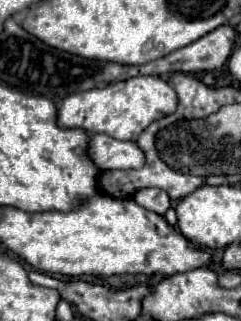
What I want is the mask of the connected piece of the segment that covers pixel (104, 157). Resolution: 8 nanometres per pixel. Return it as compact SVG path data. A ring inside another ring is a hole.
M93 133L89 135L89 159L97 169L135 169L143 165L143 153L135 149L135 141L115 141L113 137Z

